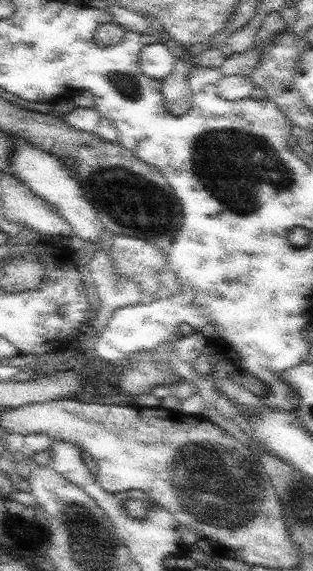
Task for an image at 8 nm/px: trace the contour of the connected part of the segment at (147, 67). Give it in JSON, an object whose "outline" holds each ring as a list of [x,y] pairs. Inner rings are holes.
{"outline":[[[154,43],[146,46],[138,57],[142,72],[150,78],[162,80],[174,70],[177,57],[172,54],[172,50],[164,44]]]}

